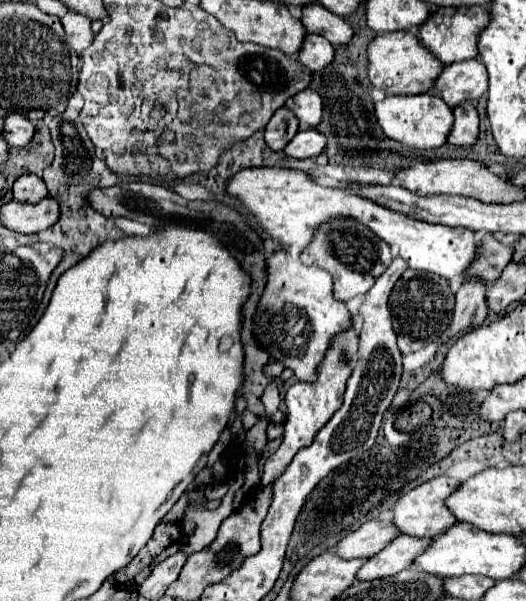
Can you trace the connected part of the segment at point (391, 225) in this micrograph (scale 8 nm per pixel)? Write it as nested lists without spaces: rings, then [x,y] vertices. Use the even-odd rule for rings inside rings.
[[[271,166],[271,168],[245,168],[231,178],[227,186],[229,194],[237,196],[263,224],[271,238],[281,240],[285,246],[307,248],[311,236],[319,224],[325,224],[331,218],[353,218],[363,222],[375,236],[385,240],[391,248],[397,248],[403,260],[411,270],[433,272],[447,280],[459,278],[471,266],[479,254],[479,242],[471,230],[453,228],[445,224],[431,224],[389,208],[383,208],[367,198],[357,196],[345,188],[325,188],[319,186],[309,174],[295,168]]]

